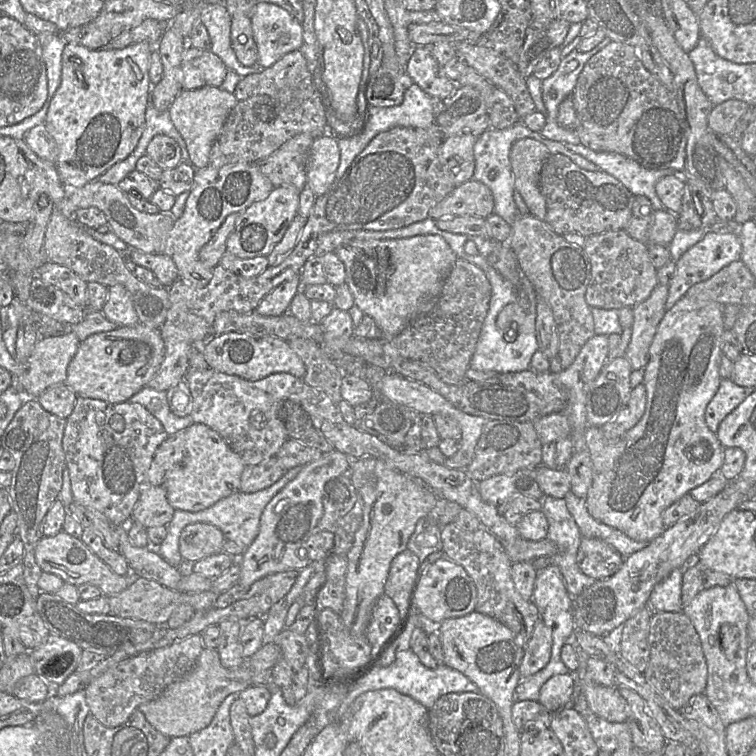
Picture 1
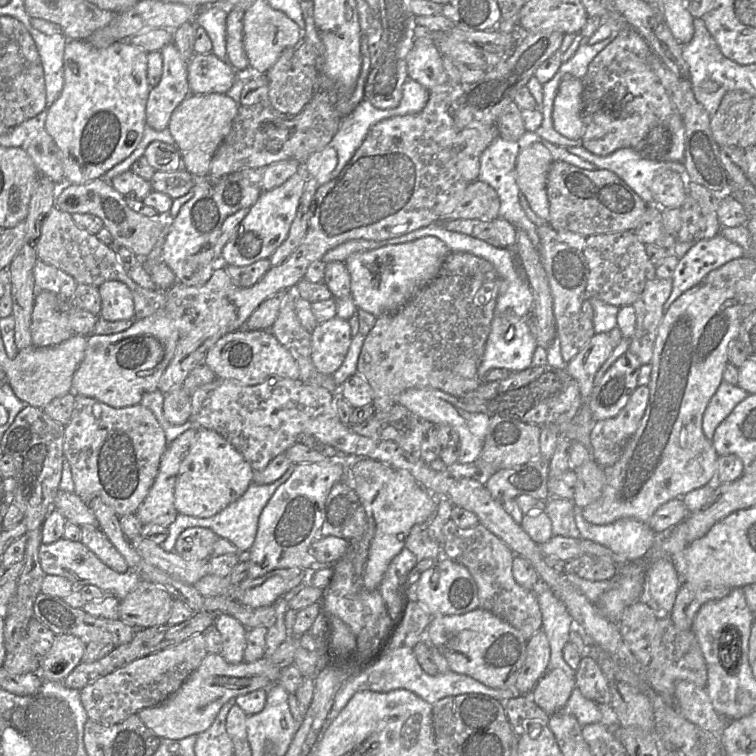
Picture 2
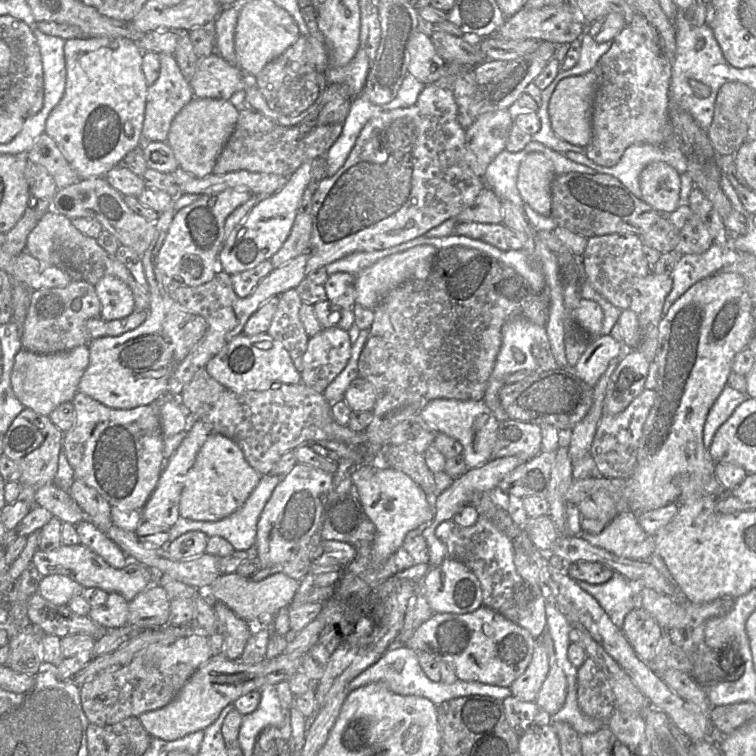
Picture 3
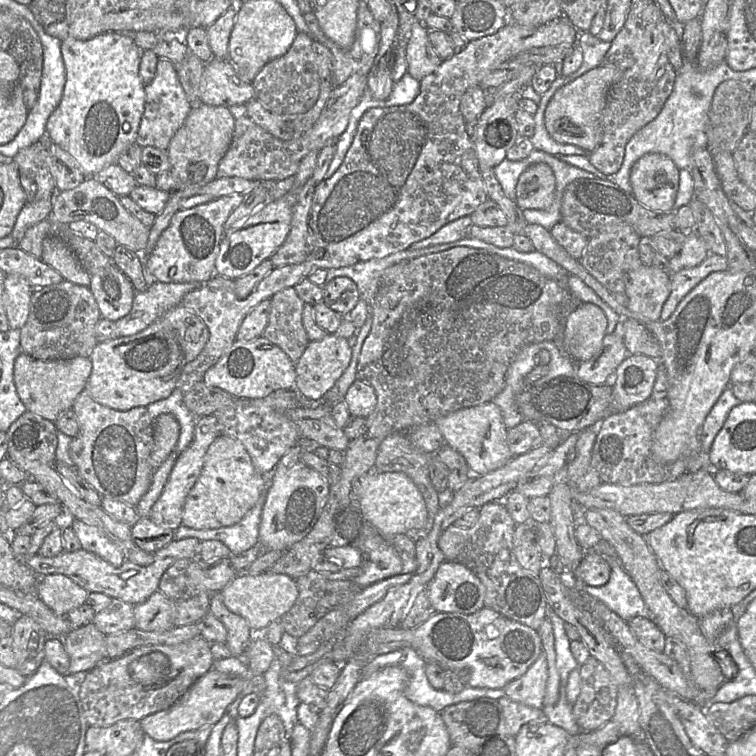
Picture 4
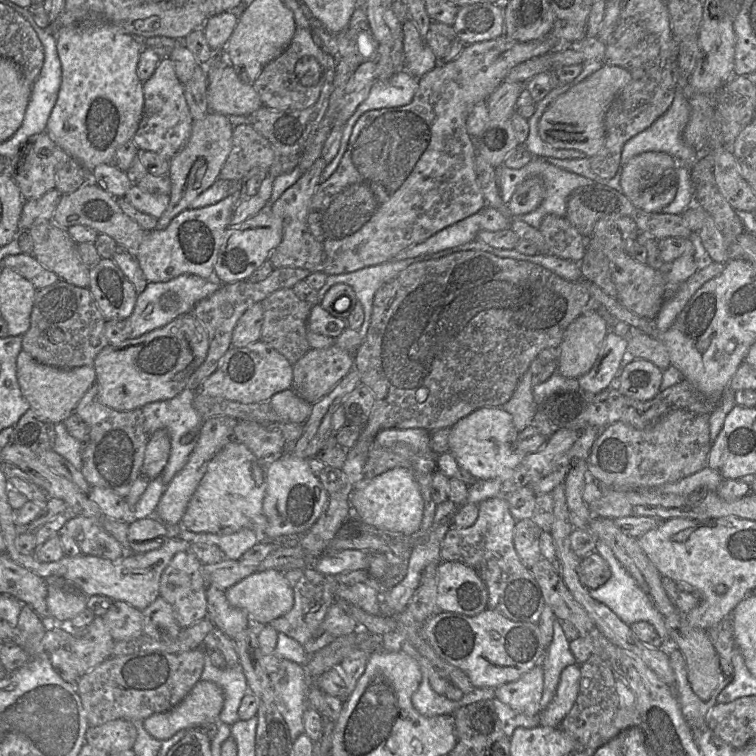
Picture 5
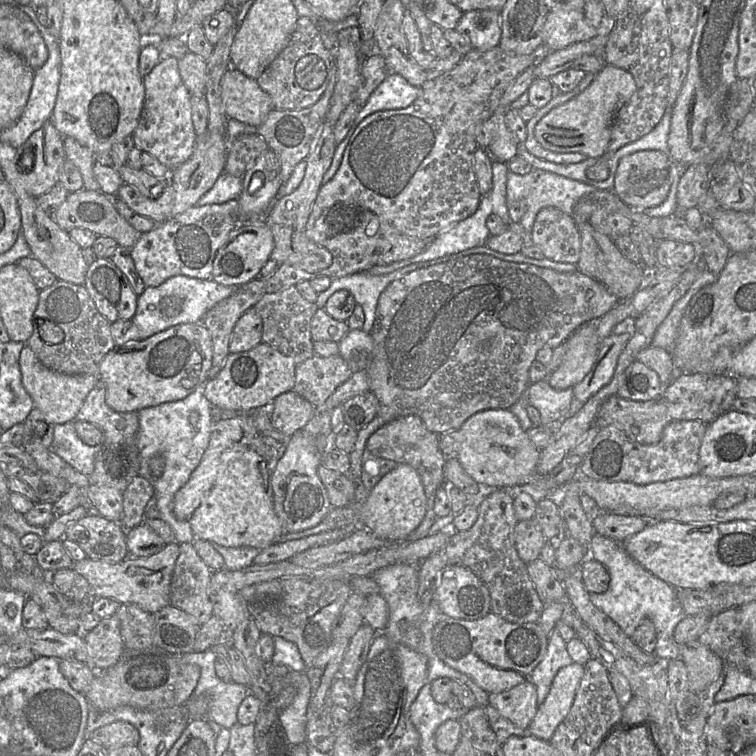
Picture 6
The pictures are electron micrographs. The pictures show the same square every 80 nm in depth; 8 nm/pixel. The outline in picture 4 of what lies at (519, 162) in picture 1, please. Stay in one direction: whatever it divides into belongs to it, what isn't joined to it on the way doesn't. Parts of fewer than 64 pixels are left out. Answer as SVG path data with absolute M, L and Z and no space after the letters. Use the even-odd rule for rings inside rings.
M545 163L530 165L519 177L515 203L521 209L548 209L554 199L555 176Z

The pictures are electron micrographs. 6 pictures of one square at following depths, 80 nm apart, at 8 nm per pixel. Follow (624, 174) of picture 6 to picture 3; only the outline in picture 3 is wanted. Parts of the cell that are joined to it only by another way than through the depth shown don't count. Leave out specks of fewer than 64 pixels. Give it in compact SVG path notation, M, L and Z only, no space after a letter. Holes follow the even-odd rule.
M665 162L647 165L640 174L641 199L661 214L668 215L679 206L680 174Z

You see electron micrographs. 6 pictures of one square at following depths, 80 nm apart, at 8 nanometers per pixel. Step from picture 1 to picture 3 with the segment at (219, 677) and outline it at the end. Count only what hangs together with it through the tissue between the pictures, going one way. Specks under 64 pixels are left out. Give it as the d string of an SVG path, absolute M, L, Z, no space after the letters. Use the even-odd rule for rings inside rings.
M282 654L255 665L232 661L225 655L212 656L189 678L178 695L165 707L141 714L138 718L151 737L174 741L190 733L204 730L219 717L222 710L241 696L260 691L265 685L287 681L300 670L301 657L288 658Z

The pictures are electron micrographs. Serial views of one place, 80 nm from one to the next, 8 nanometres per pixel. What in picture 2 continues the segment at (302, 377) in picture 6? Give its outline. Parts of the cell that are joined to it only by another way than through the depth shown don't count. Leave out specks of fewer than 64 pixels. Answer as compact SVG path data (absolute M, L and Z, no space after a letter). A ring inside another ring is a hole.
M336 316L318 324L311 338L311 358L316 369L333 375L342 365L352 339L349 320Z

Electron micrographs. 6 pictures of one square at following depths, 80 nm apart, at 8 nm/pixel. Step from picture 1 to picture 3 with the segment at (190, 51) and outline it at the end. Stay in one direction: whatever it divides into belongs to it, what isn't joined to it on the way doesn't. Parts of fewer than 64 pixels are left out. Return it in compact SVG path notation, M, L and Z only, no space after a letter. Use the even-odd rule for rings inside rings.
M213 52L207 57L199 58L190 86L196 98L229 100L235 92L246 90L248 84L237 65Z

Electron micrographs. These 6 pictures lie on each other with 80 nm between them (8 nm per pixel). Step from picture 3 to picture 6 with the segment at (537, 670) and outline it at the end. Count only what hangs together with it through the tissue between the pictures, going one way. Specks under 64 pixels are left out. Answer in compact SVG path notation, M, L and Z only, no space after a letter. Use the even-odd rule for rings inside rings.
M528 679L499 693L489 693L489 705L521 729L528 729L536 715L537 691Z

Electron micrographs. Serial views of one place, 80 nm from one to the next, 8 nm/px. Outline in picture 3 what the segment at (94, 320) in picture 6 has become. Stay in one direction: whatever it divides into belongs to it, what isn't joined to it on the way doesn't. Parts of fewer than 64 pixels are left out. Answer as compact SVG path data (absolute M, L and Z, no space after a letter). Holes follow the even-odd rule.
M72 280L66 287L33 290L30 306L22 325L22 348L38 354L54 354L87 345L92 340L86 323L100 316L101 303L94 285Z

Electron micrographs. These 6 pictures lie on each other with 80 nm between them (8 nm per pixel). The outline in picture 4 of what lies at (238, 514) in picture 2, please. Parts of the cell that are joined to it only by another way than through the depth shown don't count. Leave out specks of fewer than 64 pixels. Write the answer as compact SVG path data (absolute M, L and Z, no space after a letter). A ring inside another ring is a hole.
M271 474L267 475L267 486L259 500L238 523L228 527L200 530L180 525L174 530L173 540L184 538L196 538L200 542L218 540L230 549L231 555L238 555L259 545L259 525L270 486Z

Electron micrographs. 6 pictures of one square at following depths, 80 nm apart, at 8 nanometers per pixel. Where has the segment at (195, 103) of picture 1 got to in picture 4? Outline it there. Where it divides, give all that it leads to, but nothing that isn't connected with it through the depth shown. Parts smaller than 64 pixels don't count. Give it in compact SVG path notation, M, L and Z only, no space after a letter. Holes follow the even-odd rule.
M203 103L193 106L166 150L173 175L184 185L205 185L215 179L219 162L230 146L235 120L228 107Z

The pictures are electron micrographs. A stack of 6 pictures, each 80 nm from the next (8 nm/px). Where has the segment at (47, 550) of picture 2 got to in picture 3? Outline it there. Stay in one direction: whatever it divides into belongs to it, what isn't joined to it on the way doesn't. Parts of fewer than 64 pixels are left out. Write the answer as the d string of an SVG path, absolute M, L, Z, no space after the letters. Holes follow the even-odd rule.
M81 543L76 545L62 544L52 551L38 549L32 563L42 577L59 574L65 575L84 588L99 588L107 594L117 593L130 602L140 592L155 583L155 574L147 566L130 561L124 568L116 569L106 563L102 557Z

